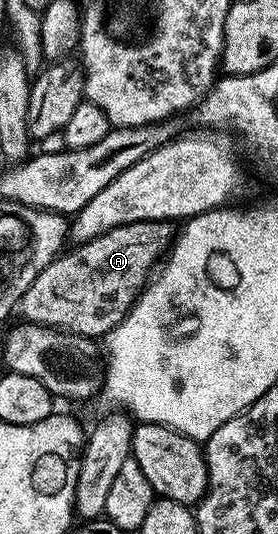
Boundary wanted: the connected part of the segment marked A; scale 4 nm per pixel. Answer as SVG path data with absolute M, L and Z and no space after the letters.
M141 220L135 224L116 226L86 241L85 244L71 247L71 252L63 251L55 256L48 266L44 266L44 270L36 274L32 286L24 290L22 301L17 306L17 311L22 312L21 319L28 324L39 324L44 328L60 328L77 336L105 337L106 333L111 332L126 317L131 306L138 301L138 295L151 279L152 269L167 255L175 235L176 228L173 223L165 220Z

